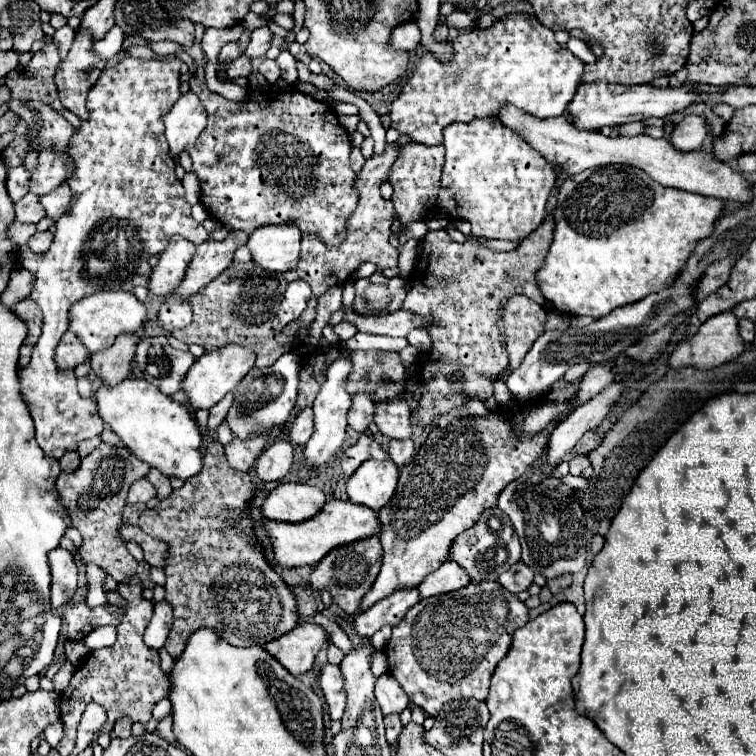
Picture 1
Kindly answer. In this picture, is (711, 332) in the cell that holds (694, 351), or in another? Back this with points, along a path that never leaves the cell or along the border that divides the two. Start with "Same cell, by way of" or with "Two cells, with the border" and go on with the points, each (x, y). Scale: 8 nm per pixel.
Same cell, by way of (704, 342)

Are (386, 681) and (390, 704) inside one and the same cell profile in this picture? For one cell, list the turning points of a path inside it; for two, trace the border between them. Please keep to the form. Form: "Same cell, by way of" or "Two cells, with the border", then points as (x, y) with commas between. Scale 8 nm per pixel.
Same cell, by way of (390, 693)

